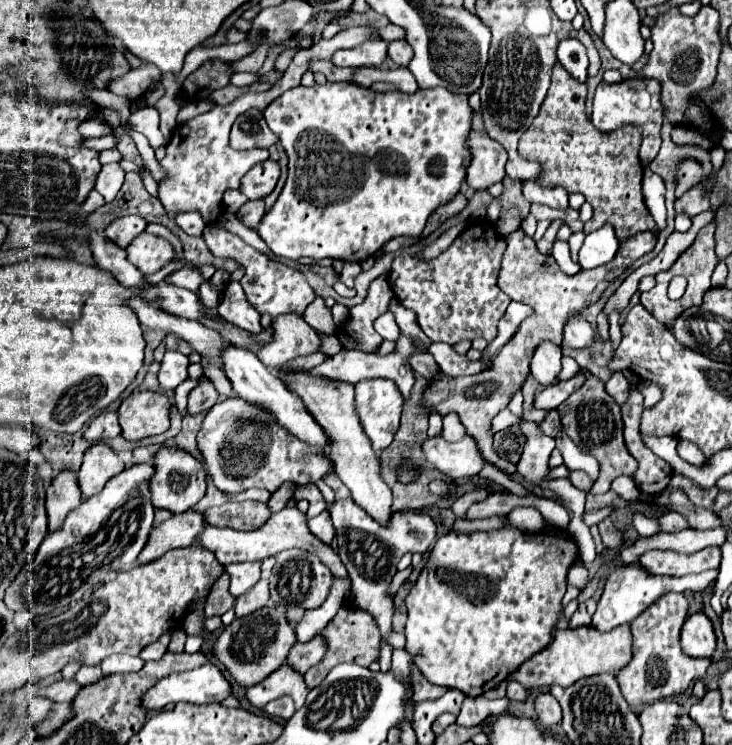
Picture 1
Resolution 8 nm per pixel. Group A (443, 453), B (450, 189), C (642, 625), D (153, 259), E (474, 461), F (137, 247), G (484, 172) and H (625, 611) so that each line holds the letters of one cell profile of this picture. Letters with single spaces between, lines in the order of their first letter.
A E
B
C
D F
G
H

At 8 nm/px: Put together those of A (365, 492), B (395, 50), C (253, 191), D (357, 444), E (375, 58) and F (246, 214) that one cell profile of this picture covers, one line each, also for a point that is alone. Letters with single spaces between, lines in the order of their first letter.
A D
B
C
E
F

